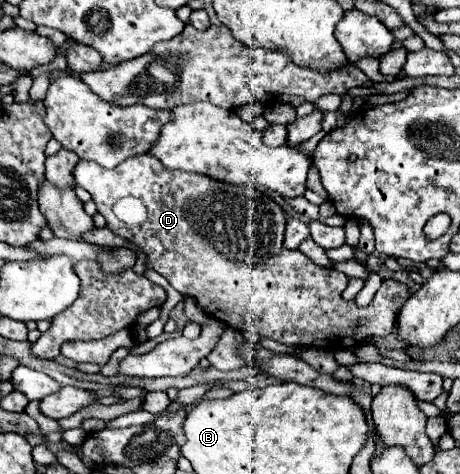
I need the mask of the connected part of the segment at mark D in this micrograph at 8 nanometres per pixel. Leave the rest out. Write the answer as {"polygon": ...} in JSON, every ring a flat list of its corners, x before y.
{"polygon":[[150,154,126,158,114,170,106,170,96,162,80,160,74,168,76,186,88,190,106,218,106,226,140,246,148,256,148,266,162,274,172,288,182,296,192,296,204,310,232,326,234,330,252,330,286,346,306,346,320,350,344,350,366,342,368,338,384,338,394,332,396,316,402,304,410,298,410,288,398,280,384,280,370,306,362,308,354,300,344,300,342,290,348,276,316,268,300,250,292,252,282,246,280,220,286,220,284,210,268,196,254,188,216,182,208,176,192,172,168,172,160,160]]}

